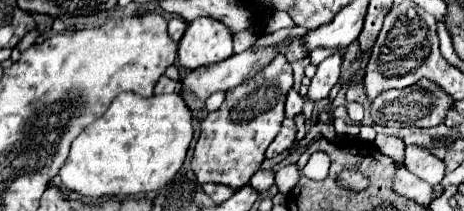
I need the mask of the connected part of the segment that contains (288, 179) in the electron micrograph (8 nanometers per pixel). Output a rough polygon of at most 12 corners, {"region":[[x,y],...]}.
{"region":[[284,165],[276,173],[280,193],[288,195],[300,179],[296,165]]}

